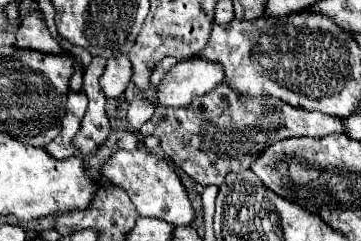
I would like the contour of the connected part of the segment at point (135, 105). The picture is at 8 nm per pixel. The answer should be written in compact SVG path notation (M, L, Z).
M132 83L126 89L124 97L130 103L126 119L138 131L146 121L150 121L150 117L154 114L154 106L150 104L150 99L146 99L146 95L142 91L138 91Z

